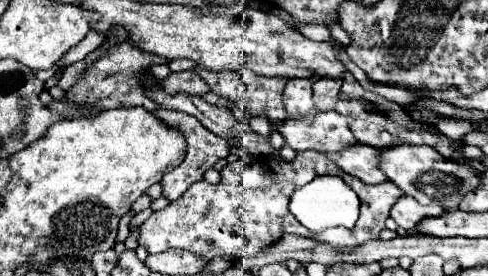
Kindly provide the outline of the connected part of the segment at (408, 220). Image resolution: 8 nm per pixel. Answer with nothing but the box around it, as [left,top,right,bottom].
[391,195,443,231]

